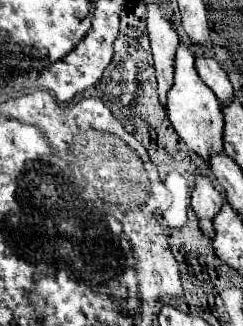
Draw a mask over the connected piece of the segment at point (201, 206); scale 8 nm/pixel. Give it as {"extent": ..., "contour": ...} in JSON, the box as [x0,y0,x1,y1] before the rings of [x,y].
{"extent":[191,174,223,238],"contour":[[[197,174],[197,184],[191,196],[191,208],[197,214],[199,228],[207,238],[215,238],[215,228],[213,228],[213,218],[219,214],[223,206],[221,194],[213,188],[211,180],[207,176]]]}

